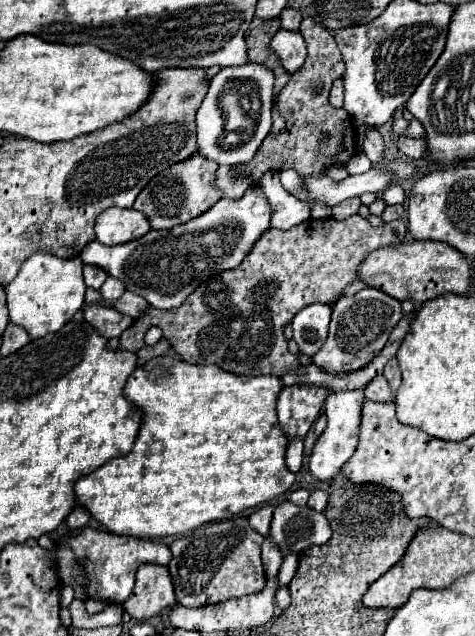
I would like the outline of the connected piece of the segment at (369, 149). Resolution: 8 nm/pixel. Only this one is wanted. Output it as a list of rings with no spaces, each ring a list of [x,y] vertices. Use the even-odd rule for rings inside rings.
[[[367,126],[367,134],[365,134],[365,140],[363,140],[363,150],[365,150],[367,158],[373,164],[381,164],[383,158],[385,158],[383,138],[381,138],[381,134],[373,126]]]

